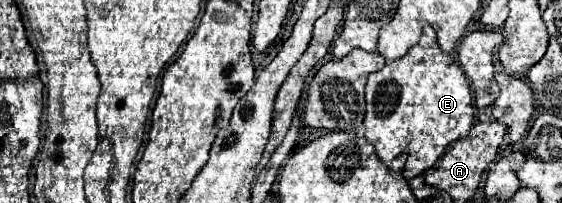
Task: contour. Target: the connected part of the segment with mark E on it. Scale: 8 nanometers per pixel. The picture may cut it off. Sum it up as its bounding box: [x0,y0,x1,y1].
[365,26,475,180]

